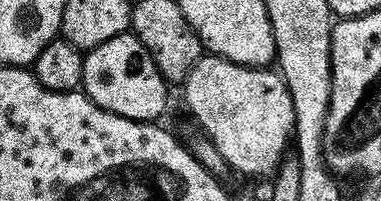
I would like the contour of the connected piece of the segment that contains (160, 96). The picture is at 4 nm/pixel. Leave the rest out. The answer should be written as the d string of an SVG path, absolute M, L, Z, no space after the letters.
M125 33L110 37L110 41L102 41L102 45L92 48L84 55L82 90L103 111L127 119L156 121L168 103L170 87L162 77L156 62L150 57L146 45L142 45L136 35Z

